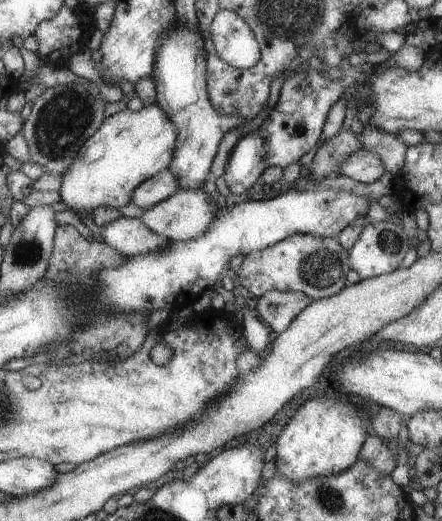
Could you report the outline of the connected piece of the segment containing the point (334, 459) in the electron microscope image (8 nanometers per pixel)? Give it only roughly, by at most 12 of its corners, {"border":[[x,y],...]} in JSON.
{"border":[[304,403],[276,439],[290,482],[338,475],[370,418],[349,403]]}

